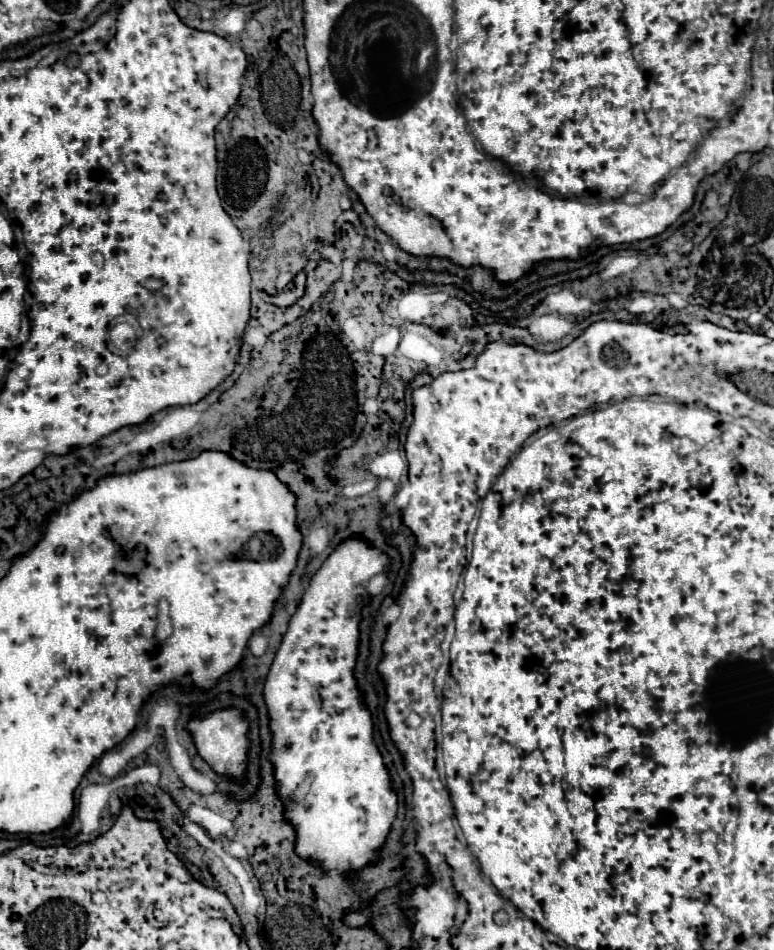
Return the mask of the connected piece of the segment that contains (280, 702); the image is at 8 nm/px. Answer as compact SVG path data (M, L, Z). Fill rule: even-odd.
M351 537L339 545L313 575L307 587L305 611L301 603L301 611L297 609L297 613L291 617L289 629L275 655L263 691L271 719L269 725L273 731L271 763L275 767L279 797L287 803L285 817L295 825L297 831L295 853L303 859L319 863L327 873L349 873L371 865L377 857L377 849L385 843L391 823L397 817L397 795L391 791L389 773L383 765L381 753L373 743L371 715L361 703L361 693L353 677L359 645L359 611L365 603L359 601L361 589L357 585L367 583L377 573L385 573L387 567L387 555L373 549L363 539ZM305 803L311 803L309 811L303 809Z

